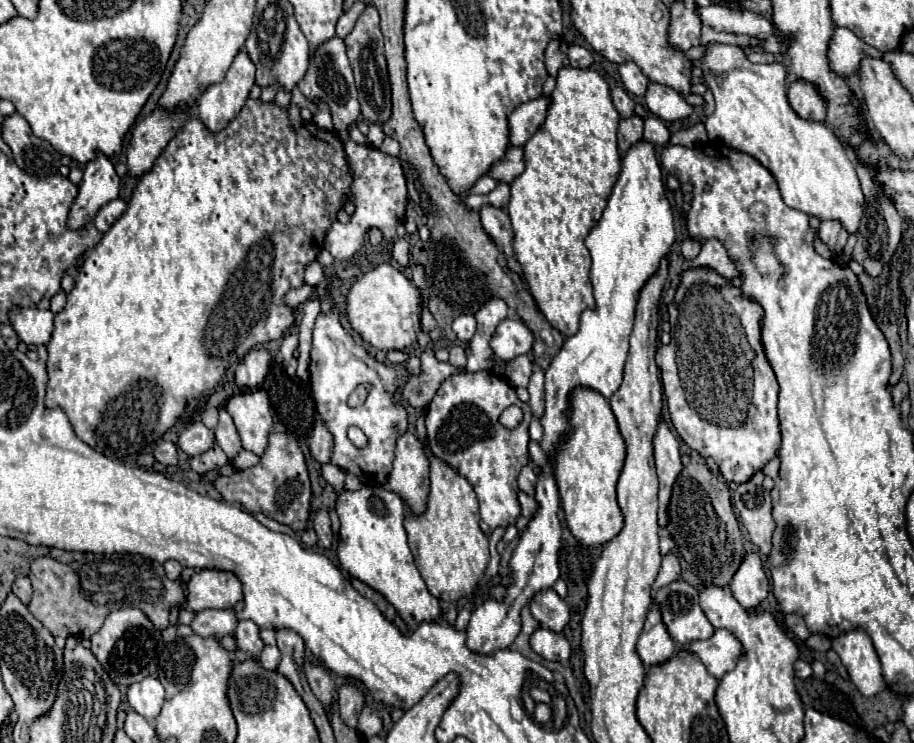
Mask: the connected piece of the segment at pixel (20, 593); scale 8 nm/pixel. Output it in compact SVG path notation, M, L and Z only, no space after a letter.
M18 576L18 578L14 580L14 584L12 584L12 592L14 592L24 604L28 604L28 600L30 600L30 596L32 596L32 586L30 586L28 576Z

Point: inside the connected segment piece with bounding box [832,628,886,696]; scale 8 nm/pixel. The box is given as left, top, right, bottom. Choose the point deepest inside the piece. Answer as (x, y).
(855, 649)

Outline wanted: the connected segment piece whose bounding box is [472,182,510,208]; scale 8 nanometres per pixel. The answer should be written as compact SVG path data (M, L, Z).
M498 184L496 190L492 190L490 194L486 196L478 196L478 194L472 194L472 198L482 198L482 204L488 204L488 206L496 206L496 208L506 208L508 200L510 200L510 186L506 184Z

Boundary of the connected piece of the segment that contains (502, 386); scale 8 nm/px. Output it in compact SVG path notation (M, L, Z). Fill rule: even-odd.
M456 372L442 382L434 400L426 410L426 432L432 452L468 478L480 502L480 528L490 536L498 526L514 524L520 514L516 500L516 476L528 462L528 424L530 406L520 402L514 388L500 376L490 372ZM508 406L520 406L524 420L514 430L500 426L498 416Z

